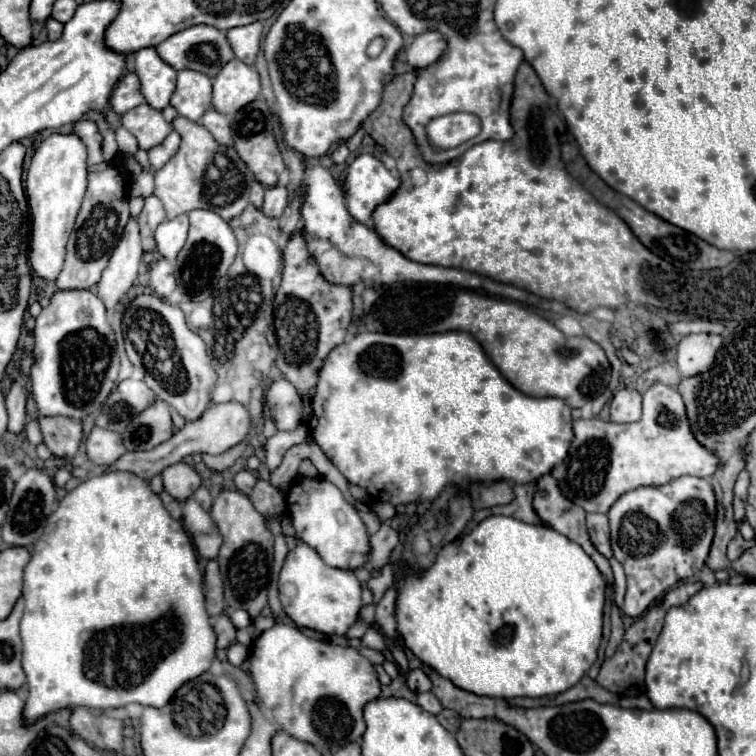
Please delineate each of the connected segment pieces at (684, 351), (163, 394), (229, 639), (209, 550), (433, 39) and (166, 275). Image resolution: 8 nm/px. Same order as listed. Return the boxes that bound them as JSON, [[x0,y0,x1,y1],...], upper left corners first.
[[678,334,722,376],[122,294,216,420],[212,614,236,650],[182,496,222,560],[406,30,446,68],[150,258,176,298]]

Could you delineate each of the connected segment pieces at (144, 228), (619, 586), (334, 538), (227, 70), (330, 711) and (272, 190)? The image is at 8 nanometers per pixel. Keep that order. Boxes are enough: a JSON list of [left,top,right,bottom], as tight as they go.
[[138,194,166,250],[610,558,626,608],[286,476,370,570],[212,58,260,116],[250,622,380,750],[262,184,288,218]]

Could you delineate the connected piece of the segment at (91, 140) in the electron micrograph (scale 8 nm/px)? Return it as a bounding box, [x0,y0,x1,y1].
[72,120,104,166]

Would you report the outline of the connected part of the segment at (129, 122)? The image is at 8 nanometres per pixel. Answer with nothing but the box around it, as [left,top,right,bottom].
[122,104,172,150]

